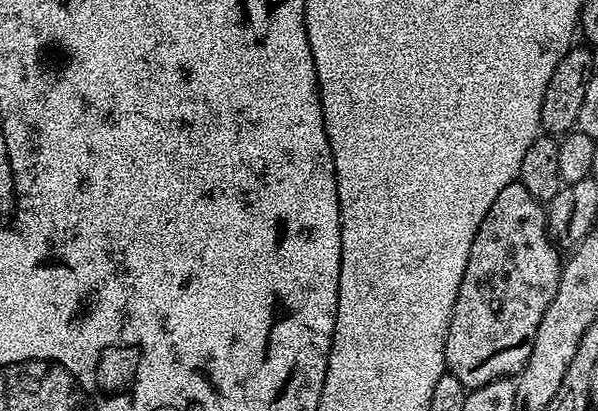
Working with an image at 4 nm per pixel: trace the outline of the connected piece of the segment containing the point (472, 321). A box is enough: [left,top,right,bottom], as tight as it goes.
[445,180,563,390]

